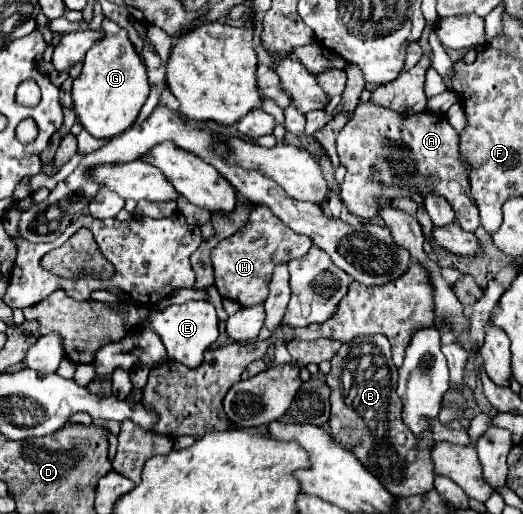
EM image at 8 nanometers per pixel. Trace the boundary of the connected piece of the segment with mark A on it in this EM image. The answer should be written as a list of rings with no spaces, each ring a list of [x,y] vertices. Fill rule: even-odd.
[[[366,100],[358,104],[354,110],[352,120],[342,128],[336,140],[338,156],[342,166],[346,166],[346,178],[340,186],[344,208],[350,214],[356,214],[362,220],[374,220],[380,210],[382,200],[394,200],[394,198],[412,198],[412,196],[428,196],[430,192],[440,194],[446,198],[446,202],[454,208],[456,220],[460,226],[468,232],[474,232],[480,226],[480,214],[474,198],[470,196],[470,164],[466,164],[458,152],[460,148],[460,136],[458,132],[448,124],[446,116],[436,114],[432,110],[424,112],[396,112],[390,108],[384,108],[380,104],[374,104],[372,100]]]

